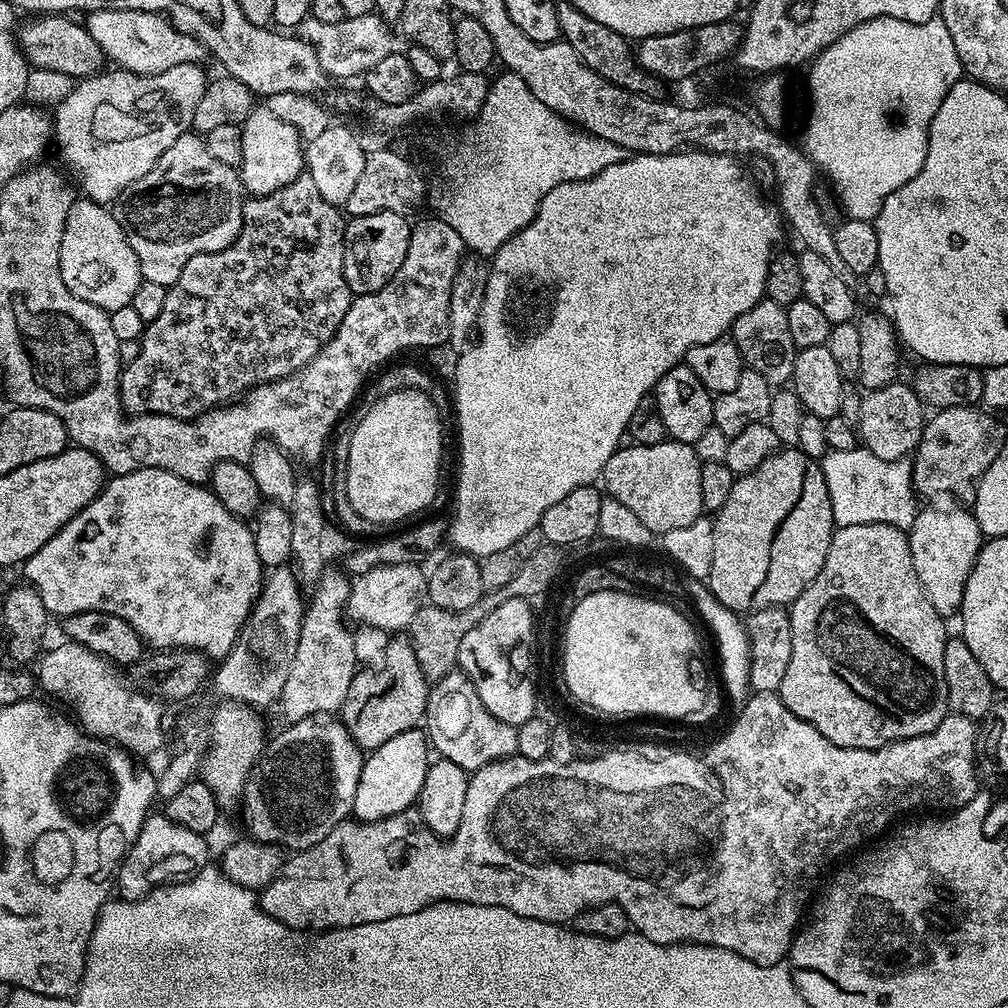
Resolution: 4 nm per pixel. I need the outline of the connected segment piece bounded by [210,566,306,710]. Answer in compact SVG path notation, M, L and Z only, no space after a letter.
M273 567L267 573L258 598L244 620L234 646L224 655L223 660L215 665L210 688L220 695L221 701L247 704L248 707L257 710L265 710L264 708L270 707L271 704L273 707L279 701L282 686L286 686L286 678L290 678L290 666L294 666L294 650L298 650L298 638L304 621L306 600L300 595L302 595L300 581L297 580L296 573L291 567Z

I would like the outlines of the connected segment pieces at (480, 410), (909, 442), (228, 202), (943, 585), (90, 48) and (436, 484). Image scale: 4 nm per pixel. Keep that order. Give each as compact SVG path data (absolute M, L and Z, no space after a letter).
M681 150L670 154L632 154L629 155L627 160L618 162L614 166L606 166L606 170L602 170L590 178L566 182L562 186L554 186L554 190L550 190L550 194L546 194L546 198L542 198L534 219L522 231L514 234L514 238L510 238L510 242L503 244L496 255L491 257L488 281L486 282L486 298L482 302L478 339L467 350L460 352L460 361L458 362L458 370L454 381L454 387L456 387L456 392L454 388L454 412L456 408L456 420L460 423L460 481L456 484L456 513L453 514L452 520L450 519L448 524L446 540L449 545L452 543L456 547L453 549L457 553L477 558L498 554L498 550L506 550L506 546L518 542L518 538L522 538L522 534L526 534L531 528L537 527L542 514L546 510L550 510L550 506L554 506L554 502L566 498L566 494L570 494L570 490L595 485L601 479L606 462L610 462L610 458L616 453L616 449L621 447L628 431L628 423L634 414L634 409L638 406L638 402L649 399L650 393L655 389L658 381L671 368L675 368L677 364L681 363L695 344L721 339L731 329L732 324L739 316L746 314L746 310L750 310L758 301L765 299L764 287L768 277L768 268L772 265L774 253L777 251L777 249L775 250L776 243L780 240L782 216L772 204L771 206L768 205L760 197L760 192L754 185L756 184L750 175L749 169L735 156L723 156L722 154L699 150Z
M908 382L882 386L862 395L862 410L858 421L858 436L863 447L883 460L903 460L915 453L924 433L926 405L916 397L916 390Z
M189 130L162 154L162 158L158 158L152 169L138 178L138 182L120 191L114 201L114 215L118 226L122 226L122 234L126 234L126 242L130 242L130 250L138 254L141 277L168 288L194 254L217 252L236 241L240 227L244 225L245 199L239 171L226 166L226 162L218 162L218 158L210 154L204 136Z
M934 496L919 509L907 534L914 574L918 574L918 582L924 587L926 598L930 598L930 606L942 617L955 617L982 543L975 516L955 496Z
M40 14L18 32L20 49L33 69L58 70L62 74L70 74L73 78L95 76L105 67L106 57L102 46L90 38L87 27L76 18L64 14Z
M398 390L394 394L386 394L386 398L376 400L363 409L360 421L357 422L357 428L350 441L349 462L346 470L346 494L349 496L350 505L354 506L354 510L362 518L369 519L370 522L379 526L396 524L399 520L404 520L407 516L412 516L415 512L420 512L435 502L436 491L440 488L440 459L444 456L444 432L440 429L440 420L442 420L442 413L436 409L434 402L430 402L430 398L425 392L418 390Z

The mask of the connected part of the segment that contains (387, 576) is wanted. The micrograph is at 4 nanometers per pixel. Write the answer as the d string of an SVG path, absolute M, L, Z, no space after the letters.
M387 564L378 566L352 580L352 589L346 609L349 621L360 620L361 625L377 628L389 634L400 634L409 627L416 611L426 596L426 572L414 564Z

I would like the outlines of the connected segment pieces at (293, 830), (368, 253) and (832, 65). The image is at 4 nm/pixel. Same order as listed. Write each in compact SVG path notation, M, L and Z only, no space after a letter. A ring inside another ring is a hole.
M339 719L297 720L287 727L265 743L248 776L242 801L244 824L253 840L275 844L281 850L305 852L322 842L336 824L349 819L358 794L356 779L362 774L366 756ZM336 744L348 747L341 760Z
M379 212L354 216L347 221L344 230L344 277L353 296L374 294L394 278L398 266L410 250L412 224L409 217L393 212Z
M883 16L862 22L842 34L838 42L820 51L808 70L808 96L812 105L804 124L802 151L821 173L824 171L832 179L832 188L844 207L845 217L875 221L886 198L906 186L922 170L922 162L926 162L934 114L938 114L942 98L962 78L954 38L950 38L950 30L946 30L939 18L915 24Z

